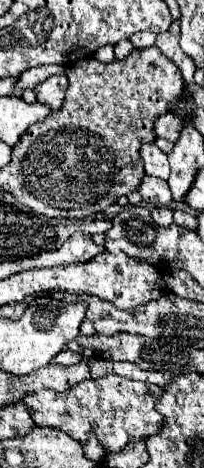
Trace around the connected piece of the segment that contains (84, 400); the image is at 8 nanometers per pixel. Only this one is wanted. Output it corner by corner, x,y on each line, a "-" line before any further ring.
110,374
98,380
84,380
66,394
58,394
54,390
28,394
22,402
28,406
30,416
40,428
62,430
82,444
88,440
88,432
92,432
106,450
122,452
128,442
144,440
156,434
156,430
164,424
164,416
154,408
160,396
162,388
156,384

